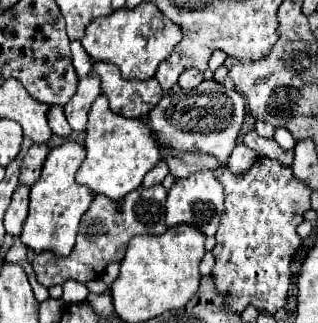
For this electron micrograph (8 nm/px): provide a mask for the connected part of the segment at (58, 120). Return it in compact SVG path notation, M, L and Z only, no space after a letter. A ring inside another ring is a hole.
M51 106L49 112L47 112L47 120L49 120L49 126L51 126L53 134L57 134L57 136L69 136L71 134L71 128L65 120L65 114L63 114L61 106Z

